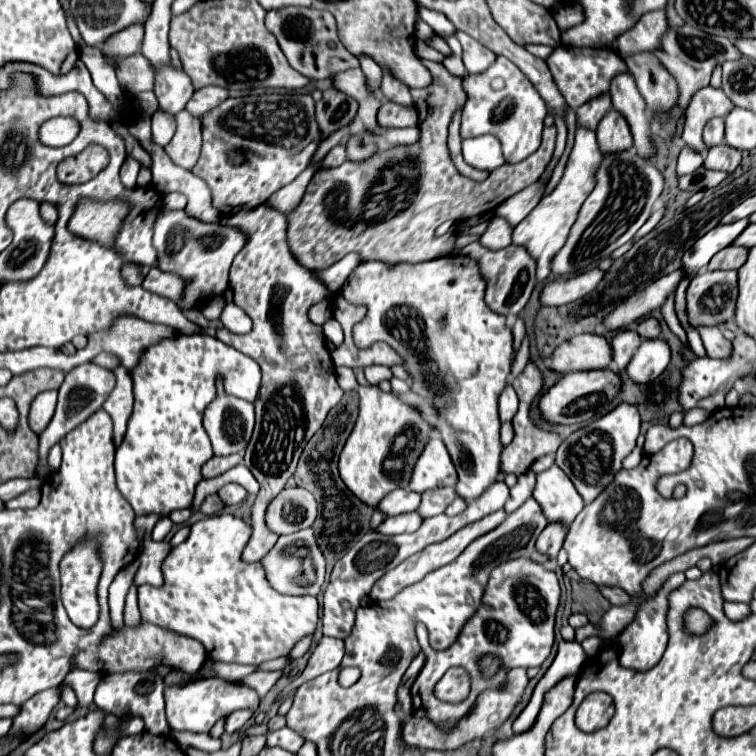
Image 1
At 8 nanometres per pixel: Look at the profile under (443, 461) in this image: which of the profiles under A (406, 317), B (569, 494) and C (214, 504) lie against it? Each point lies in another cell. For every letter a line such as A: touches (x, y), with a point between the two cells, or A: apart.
A: touches (450, 457)
B: apart
C: apart

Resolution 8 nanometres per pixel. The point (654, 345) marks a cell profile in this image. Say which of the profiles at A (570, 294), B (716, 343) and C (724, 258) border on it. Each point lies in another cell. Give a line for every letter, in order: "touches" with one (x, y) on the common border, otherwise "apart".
A: apart
B: apart
C: apart

